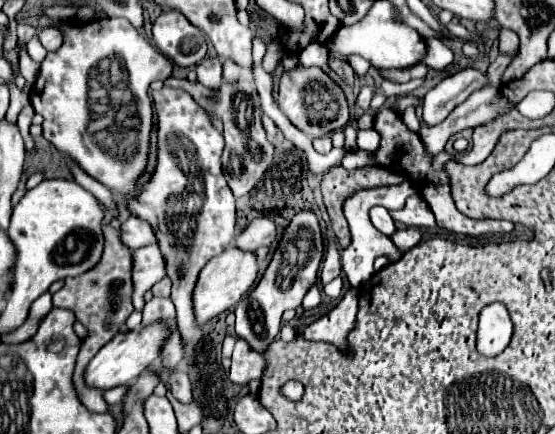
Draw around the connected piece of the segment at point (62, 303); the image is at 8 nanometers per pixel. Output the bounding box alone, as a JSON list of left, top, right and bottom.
[53,224,133,412]

